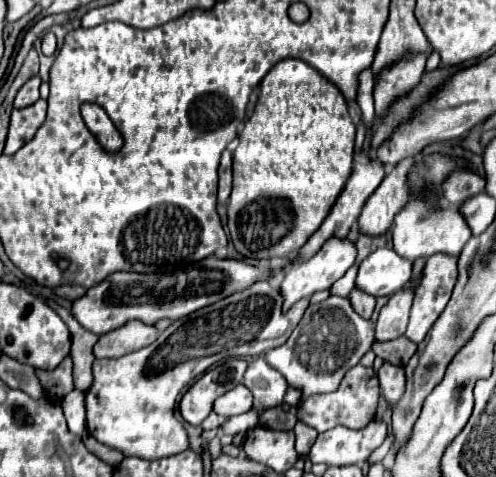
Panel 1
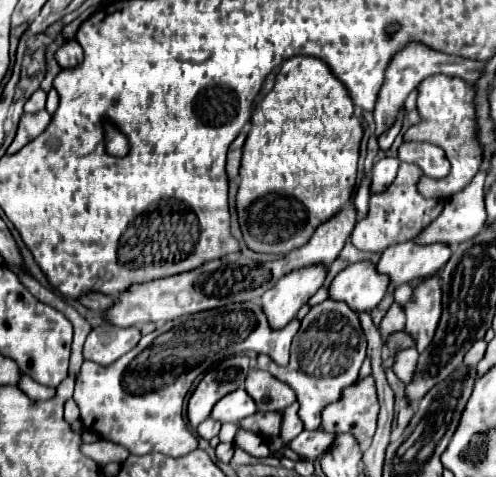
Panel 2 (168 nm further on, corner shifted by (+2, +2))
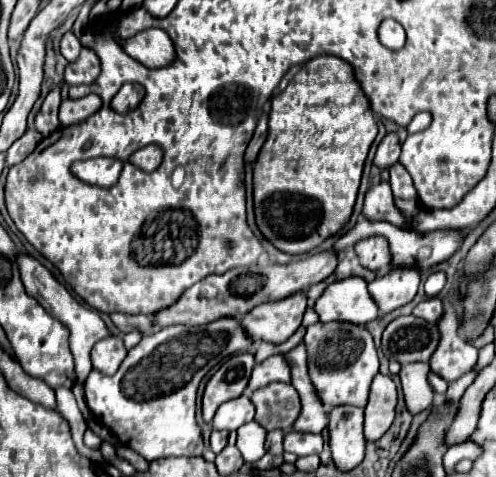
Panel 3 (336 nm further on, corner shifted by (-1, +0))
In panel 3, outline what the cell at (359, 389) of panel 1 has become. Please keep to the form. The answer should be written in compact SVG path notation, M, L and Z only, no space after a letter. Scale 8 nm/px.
M376 375L370 399L366 405L366 421L364 421L364 437L368 441L380 439L392 425L396 415L396 403L398 403L398 391L392 377Z

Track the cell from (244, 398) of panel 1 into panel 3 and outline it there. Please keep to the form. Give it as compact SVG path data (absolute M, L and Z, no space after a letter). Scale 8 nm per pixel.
M240 395L238 399L232 399L230 403L224 403L216 415L214 415L214 429L218 431L236 431L244 423L254 419L254 405L246 395Z

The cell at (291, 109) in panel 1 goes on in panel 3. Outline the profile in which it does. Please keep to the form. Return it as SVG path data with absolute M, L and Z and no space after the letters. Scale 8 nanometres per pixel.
M330 55L310 59L300 71L300 81L292 81L284 91L272 97L268 139L254 165L254 211L262 235L290 255L308 253L336 235L350 221L364 161L376 135L378 125L374 111L352 65Z

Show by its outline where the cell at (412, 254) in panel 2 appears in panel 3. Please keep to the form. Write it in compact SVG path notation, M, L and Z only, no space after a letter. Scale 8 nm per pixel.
M398 267L378 273L378 277L368 285L368 291L378 305L380 313L386 315L406 303L410 303L420 285L420 271Z

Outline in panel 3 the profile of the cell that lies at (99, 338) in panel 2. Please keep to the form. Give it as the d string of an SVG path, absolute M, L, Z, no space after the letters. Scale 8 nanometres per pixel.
M112 335L98 341L92 347L92 355L90 355L92 367L96 371L102 371L104 375L112 375L120 367L124 357L126 357L126 349L120 335Z

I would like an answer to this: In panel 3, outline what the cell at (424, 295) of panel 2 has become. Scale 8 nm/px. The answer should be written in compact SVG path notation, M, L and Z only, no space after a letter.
M444 303L444 317L438 321L442 337L438 349L430 359L430 367L446 381L456 381L460 375L470 371L478 359L478 349L466 343L458 335L458 329L452 329L454 321L456 319L452 305Z

